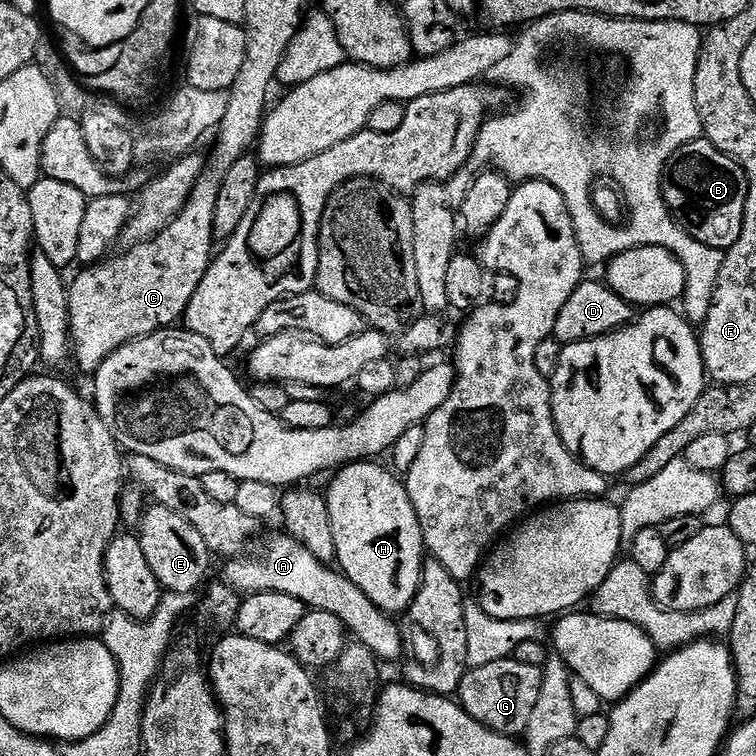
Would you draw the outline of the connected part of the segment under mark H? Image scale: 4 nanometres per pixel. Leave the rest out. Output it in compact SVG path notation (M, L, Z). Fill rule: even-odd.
M380 462L343 465L333 475L337 476L326 491L326 499L334 526L335 563L339 571L370 598L375 608L389 614L404 614L419 592L426 549L405 481L385 468Z

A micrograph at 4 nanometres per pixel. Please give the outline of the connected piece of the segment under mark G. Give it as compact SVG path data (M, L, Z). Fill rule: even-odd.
M514 658L490 662L489 665L480 665L477 668L469 667L461 680L458 703L461 708L466 710L466 714L470 714L470 718L482 722L482 726L503 736L520 738L525 735L527 723L530 722L530 714L533 713L534 706L537 705L544 675L545 669L539 663L533 662L530 666L525 666L523 662L518 662Z

